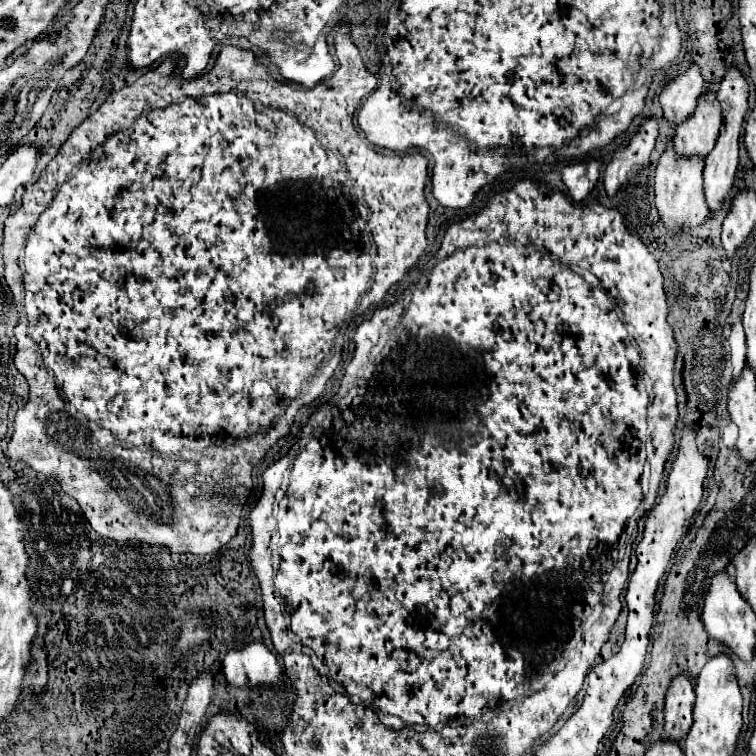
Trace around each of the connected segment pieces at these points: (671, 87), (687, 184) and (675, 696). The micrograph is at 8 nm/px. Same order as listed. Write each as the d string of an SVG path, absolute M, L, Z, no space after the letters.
M692 64L686 72L668 78L660 92L664 118L670 120L672 124L684 122L694 112L696 100L702 90L704 90L704 80L696 64Z
M672 142L666 144L666 150L662 152L656 174L654 174L654 186L656 186L656 208L660 212L660 218L666 228L680 230L680 228L696 228L704 222L708 216L708 206L704 206L704 184L702 184L702 170L704 170L704 158L694 156L678 156Z
M686 674L674 676L668 692L666 692L666 708L664 708L664 736L680 742L690 726L692 726L692 710L694 710L694 684Z

